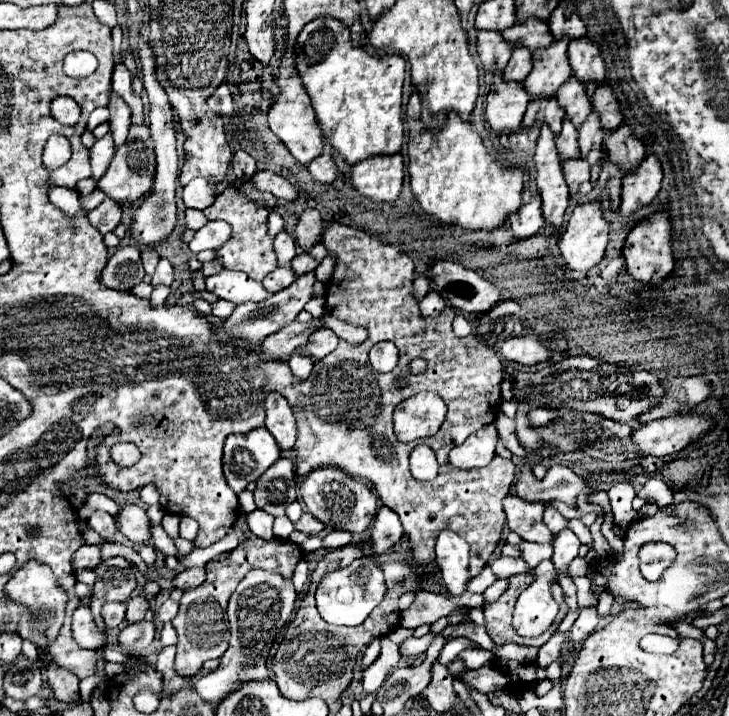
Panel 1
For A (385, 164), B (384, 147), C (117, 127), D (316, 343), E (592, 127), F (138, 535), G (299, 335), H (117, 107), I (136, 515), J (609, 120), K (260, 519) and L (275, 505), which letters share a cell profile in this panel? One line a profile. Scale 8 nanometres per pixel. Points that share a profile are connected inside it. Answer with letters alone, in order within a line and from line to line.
A
B
C H
D
E
F I
G
J
K
L

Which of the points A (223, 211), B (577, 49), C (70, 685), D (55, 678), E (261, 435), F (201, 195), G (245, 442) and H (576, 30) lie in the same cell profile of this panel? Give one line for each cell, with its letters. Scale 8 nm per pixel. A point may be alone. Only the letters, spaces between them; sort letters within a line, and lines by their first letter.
A
B
C D
E G
F
H

